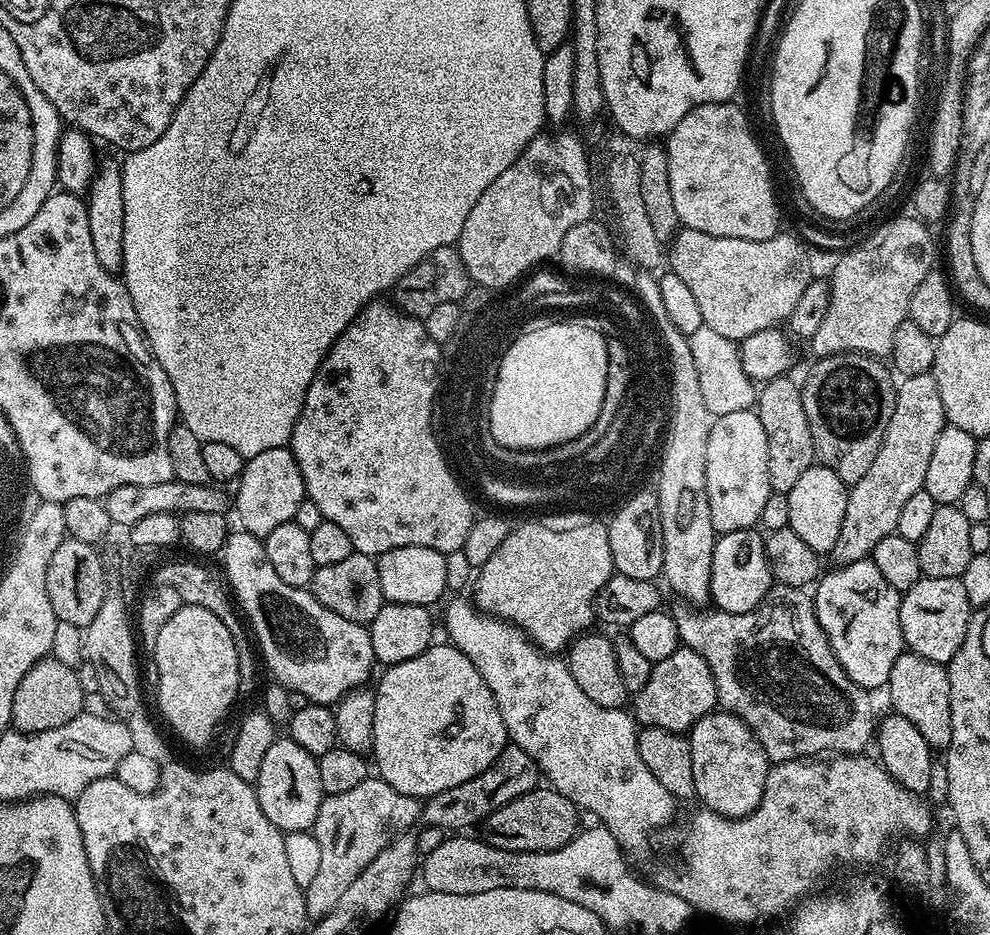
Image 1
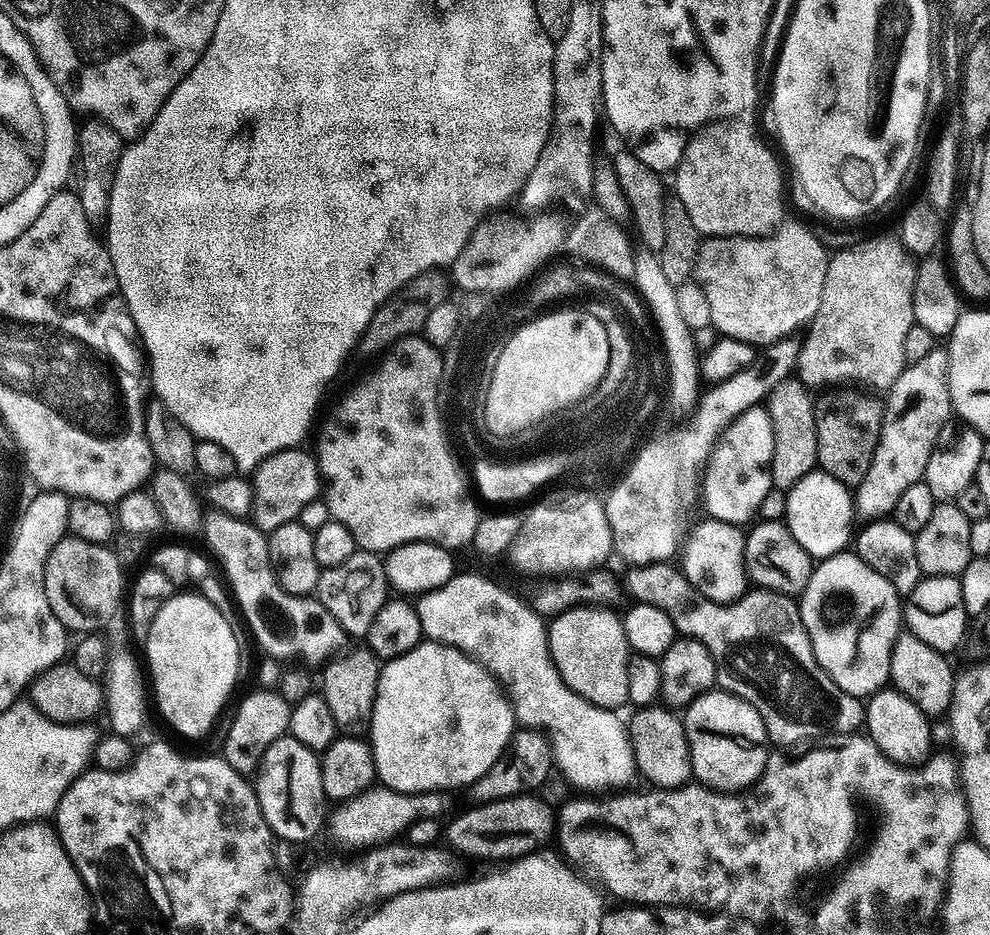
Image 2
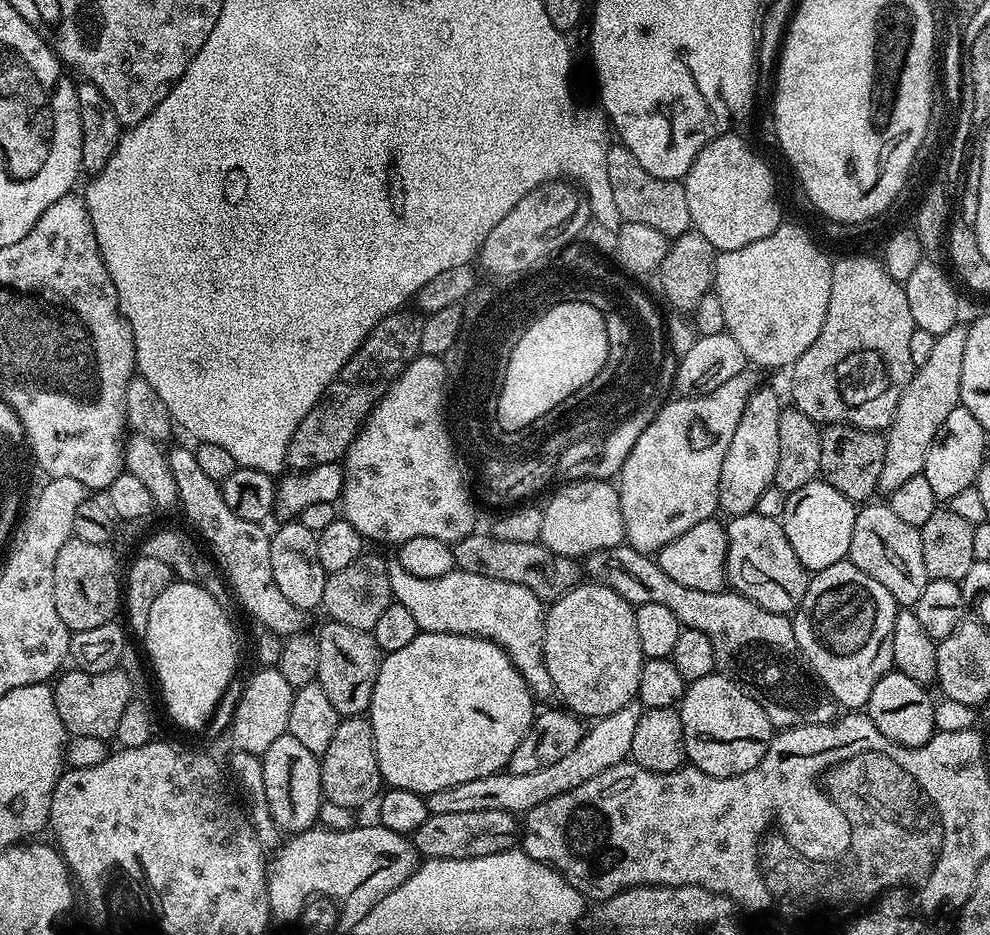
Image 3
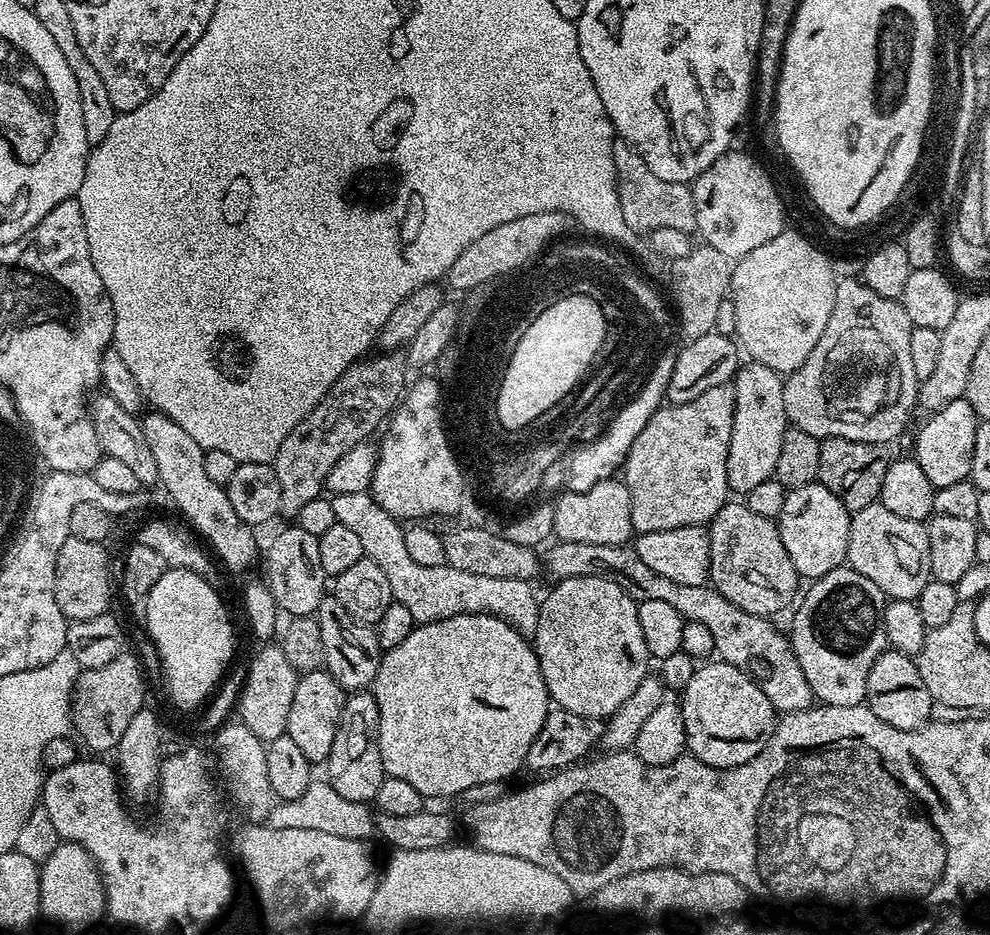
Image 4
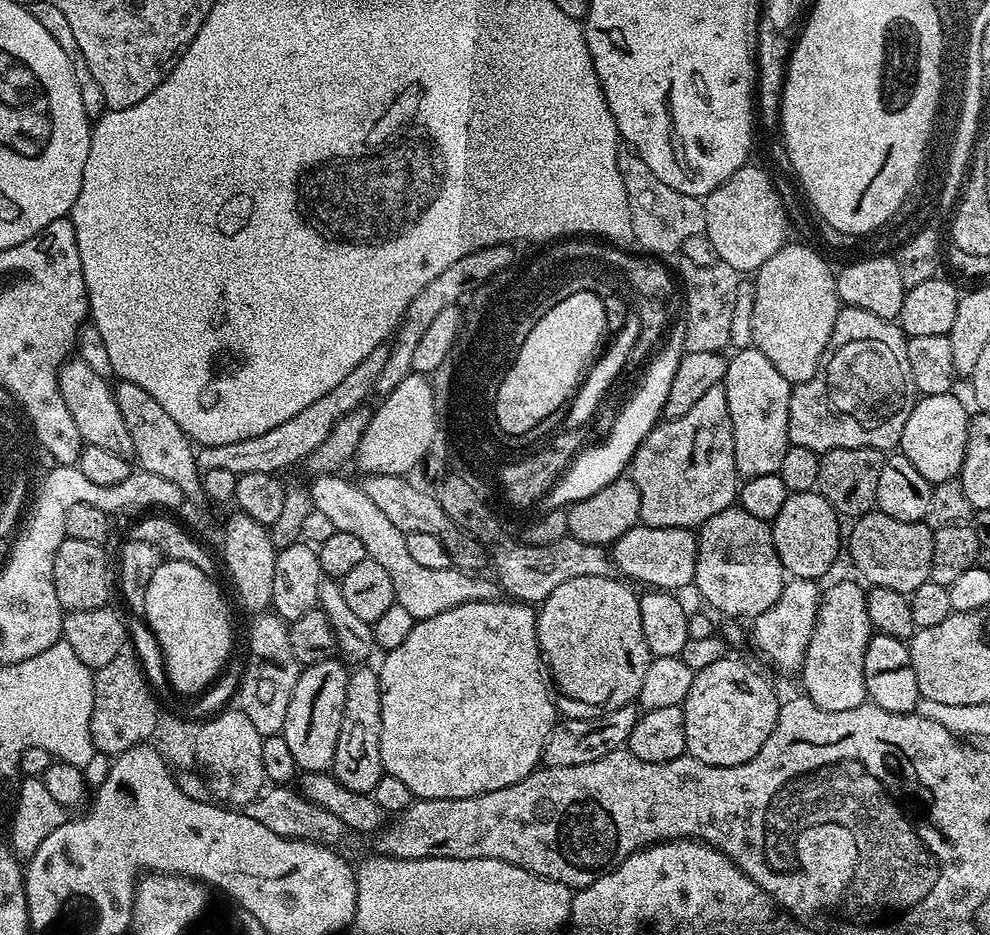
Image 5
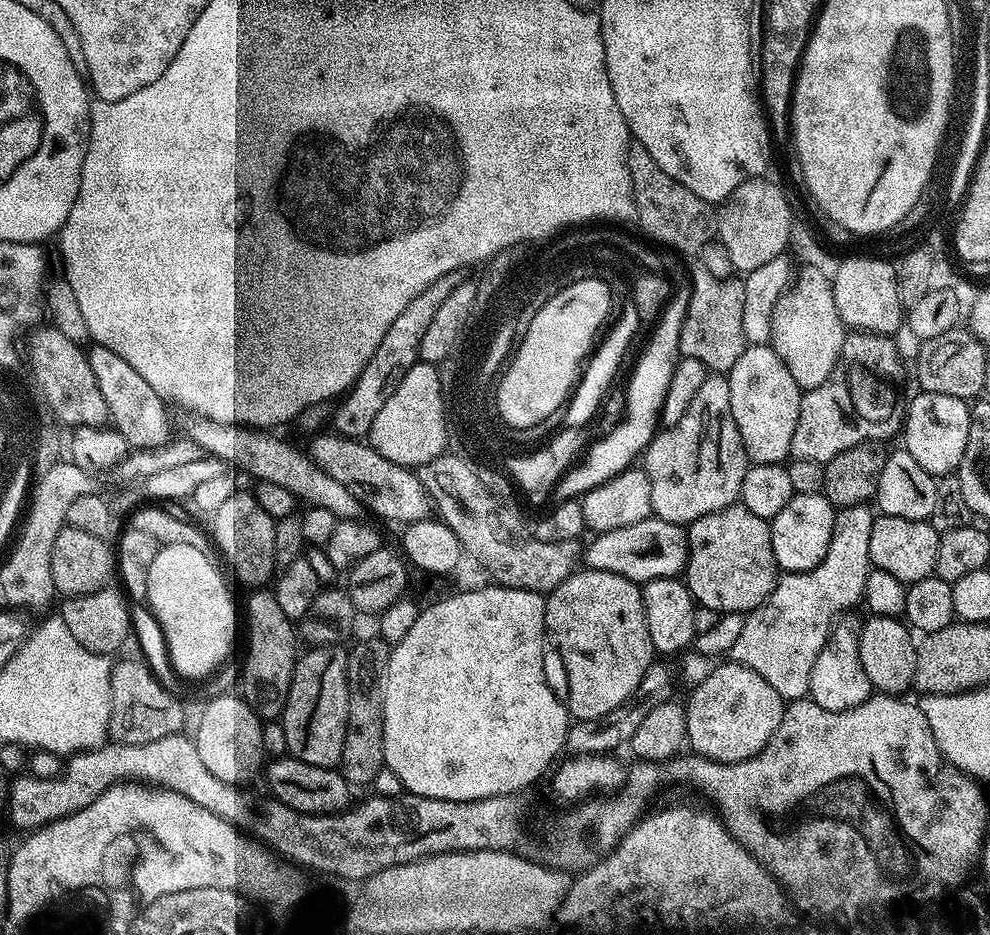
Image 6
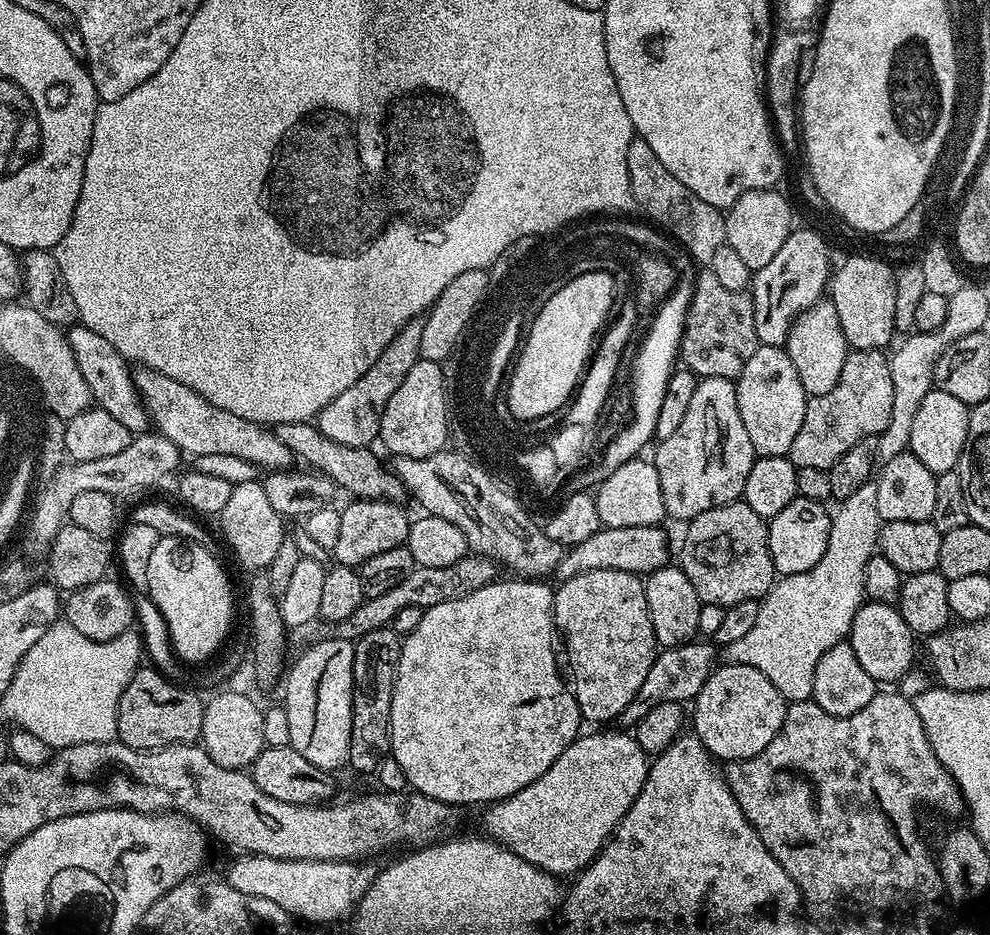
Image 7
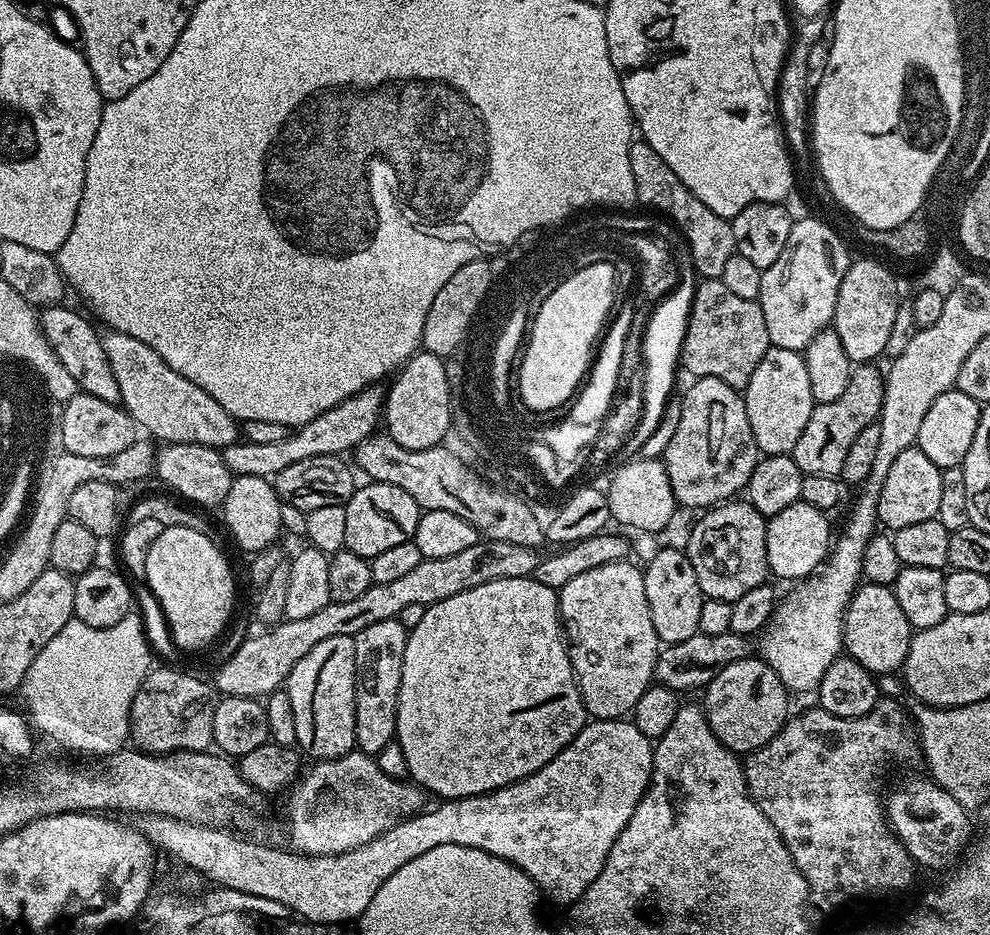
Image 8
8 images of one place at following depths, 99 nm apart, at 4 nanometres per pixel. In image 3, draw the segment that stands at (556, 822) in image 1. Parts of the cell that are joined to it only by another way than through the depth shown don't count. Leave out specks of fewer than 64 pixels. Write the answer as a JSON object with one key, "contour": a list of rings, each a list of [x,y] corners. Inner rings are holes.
{"contour":[[[473,810],[467,814],[430,814],[422,826],[412,833],[410,839],[416,851],[421,857],[430,860],[441,860],[442,858],[482,858],[486,854],[498,854],[499,852],[511,852],[517,847],[516,839],[521,839],[522,824],[511,812],[502,810]]]}

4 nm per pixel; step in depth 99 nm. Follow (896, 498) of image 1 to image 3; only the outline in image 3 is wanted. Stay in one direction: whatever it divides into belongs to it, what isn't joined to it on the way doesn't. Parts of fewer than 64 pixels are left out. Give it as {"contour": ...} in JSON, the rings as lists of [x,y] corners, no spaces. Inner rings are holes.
{"contour":[[[957,326],[936,337],[930,358],[918,365],[910,386],[898,398],[898,410],[892,423],[886,429],[886,462],[882,466],[879,491],[890,494],[910,478],[921,475],[926,462],[926,450],[934,442],[942,422],[950,410],[961,407],[960,387],[962,386],[962,354],[966,354],[964,339],[968,337],[967,327]]]}

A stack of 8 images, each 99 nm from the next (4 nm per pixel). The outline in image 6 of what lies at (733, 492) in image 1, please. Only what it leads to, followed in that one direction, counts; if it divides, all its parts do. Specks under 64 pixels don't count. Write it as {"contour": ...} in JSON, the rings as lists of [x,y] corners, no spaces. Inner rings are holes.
{"contour":[[[748,344],[738,362],[734,362],[732,369],[726,373],[726,379],[730,386],[730,410],[734,414],[738,434],[742,434],[742,446],[749,461],[752,464],[784,464],[790,456],[794,426],[798,426],[802,395],[798,382],[794,382],[790,370],[786,370],[786,362],[782,362],[782,358],[778,358],[776,351],[768,344]]]}

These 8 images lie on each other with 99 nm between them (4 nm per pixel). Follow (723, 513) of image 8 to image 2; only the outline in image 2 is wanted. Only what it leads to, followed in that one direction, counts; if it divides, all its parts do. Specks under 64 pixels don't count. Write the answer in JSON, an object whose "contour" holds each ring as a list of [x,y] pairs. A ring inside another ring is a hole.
{"contour":[[[760,520],[747,529],[744,537],[744,565],[749,581],[757,589],[796,598],[803,592],[806,582],[810,582],[814,561],[798,542],[794,542],[794,534],[790,534],[787,524],[779,520]]]}

